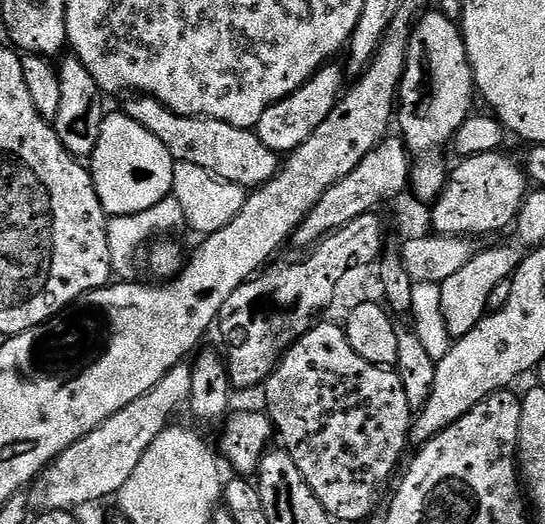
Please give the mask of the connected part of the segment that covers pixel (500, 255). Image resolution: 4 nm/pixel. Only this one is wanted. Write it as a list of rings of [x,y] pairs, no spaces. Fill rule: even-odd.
[[[493,246],[485,251],[482,249],[475,254],[473,260],[469,260],[469,264],[465,264],[465,268],[459,269],[455,275],[449,276],[449,280],[445,280],[439,286],[442,298],[442,312],[452,339],[463,338],[467,332],[473,332],[473,328],[477,328],[480,320],[487,317],[491,306],[491,297],[497,288],[497,284],[508,281],[523,263],[524,257],[525,250],[522,250],[519,246]]]

